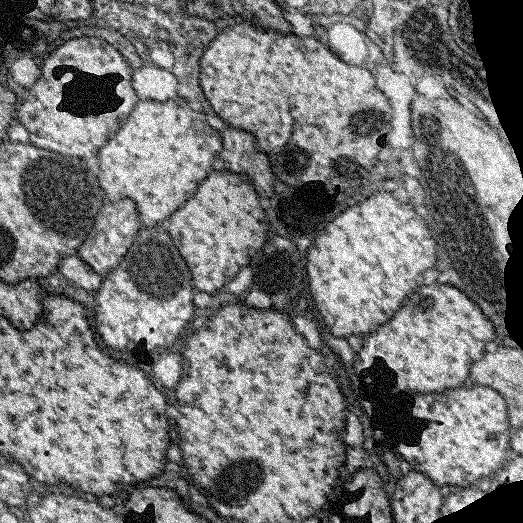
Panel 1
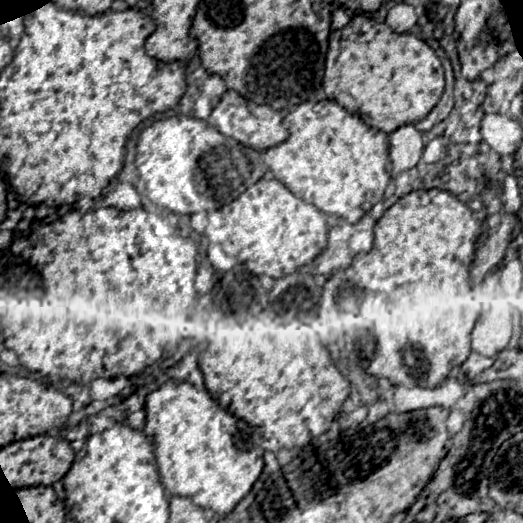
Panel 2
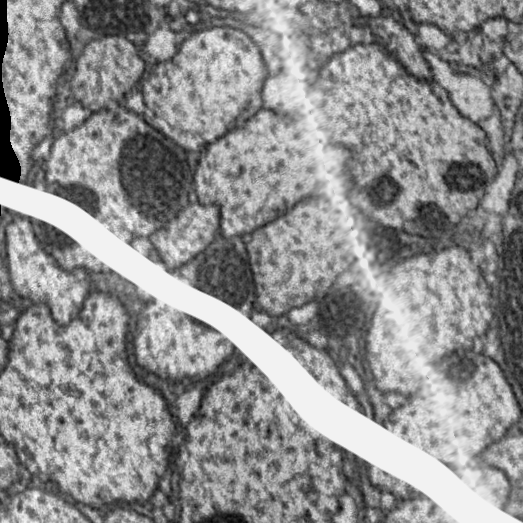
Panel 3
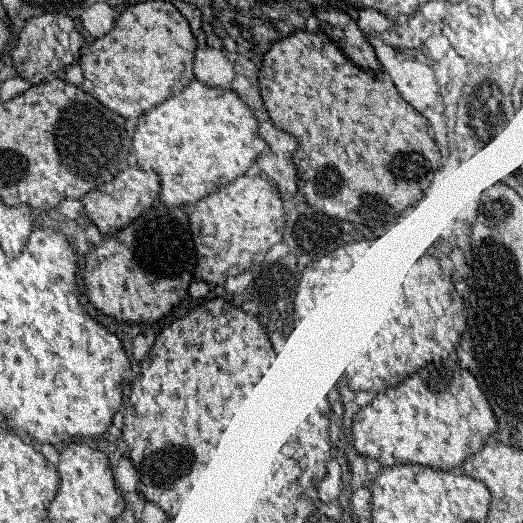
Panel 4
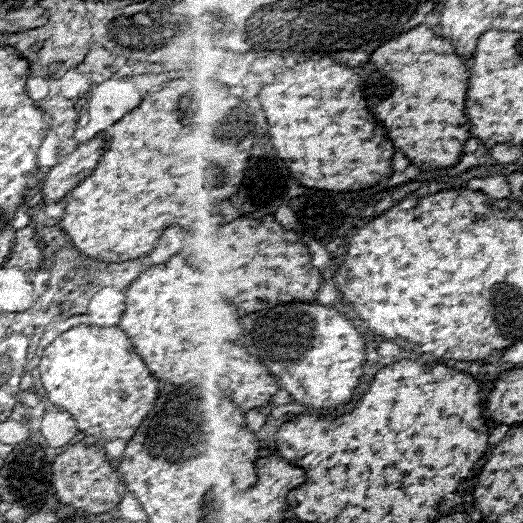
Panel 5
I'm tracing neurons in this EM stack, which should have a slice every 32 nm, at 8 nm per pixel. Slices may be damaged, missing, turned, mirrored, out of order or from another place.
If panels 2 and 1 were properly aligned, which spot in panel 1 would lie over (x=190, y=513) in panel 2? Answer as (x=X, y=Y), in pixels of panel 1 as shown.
(x=487, y=364)

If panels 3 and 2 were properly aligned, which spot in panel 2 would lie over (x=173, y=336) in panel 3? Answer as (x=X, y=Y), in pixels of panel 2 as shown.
(x=173, y=154)

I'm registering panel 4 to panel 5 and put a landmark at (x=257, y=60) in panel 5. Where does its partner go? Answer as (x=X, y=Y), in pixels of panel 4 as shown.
(x=462, y=254)

